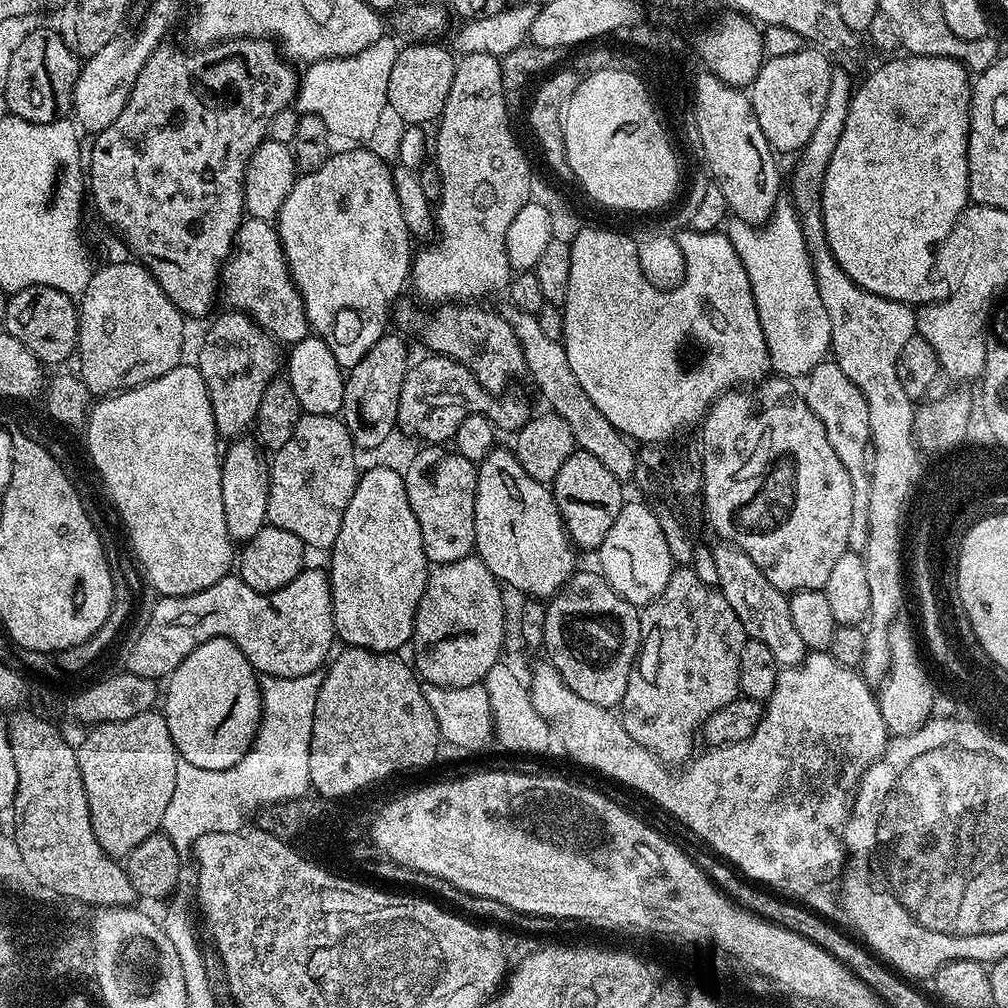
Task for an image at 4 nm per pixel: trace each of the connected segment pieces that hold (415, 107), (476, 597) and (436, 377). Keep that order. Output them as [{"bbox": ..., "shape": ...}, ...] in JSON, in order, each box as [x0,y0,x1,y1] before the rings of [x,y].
[{"bbox":[388,42,457,126],"shape":[[[412,42],[409,45],[409,48],[401,47],[397,51],[394,66],[390,69],[388,108],[398,119],[404,120],[405,125],[428,126],[431,120],[432,123],[439,121],[442,110],[446,106],[446,98],[450,98],[450,86],[454,82],[457,57],[447,47],[439,48],[439,43],[436,42]]]},{"bbox":[410,554,504,688],"shape":[[[475,554],[429,571],[410,641],[414,671],[424,684],[465,688],[484,681],[504,648],[504,596],[500,591],[500,581]]]},{"bbox":[396,354,530,446],"shape":[[[428,354],[425,357],[425,360],[420,360],[417,364],[415,361],[409,367],[406,378],[402,382],[402,390],[398,398],[398,418],[396,419],[401,433],[404,431],[408,436],[421,436],[425,445],[440,446],[455,437],[456,427],[469,414],[487,416],[501,433],[509,432],[509,434],[519,432],[521,426],[530,419],[526,397],[508,396],[509,394],[495,396],[480,385],[478,378],[474,378],[474,374],[470,374],[470,370],[466,370],[466,366],[462,366],[452,357],[439,354]]]}]

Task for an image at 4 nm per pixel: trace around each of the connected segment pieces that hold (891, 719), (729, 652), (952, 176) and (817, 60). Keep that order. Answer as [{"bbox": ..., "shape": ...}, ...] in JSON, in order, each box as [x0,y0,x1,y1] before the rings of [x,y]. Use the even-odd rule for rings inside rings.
[{"bbox":[879,627,936,737],"shape":[[[893,627],[890,631],[890,650],[892,665],[888,671],[888,679],[879,691],[882,718],[886,722],[889,733],[893,737],[909,736],[923,724],[933,719],[932,707],[936,704],[936,688],[916,653],[916,644],[912,641],[912,632],[908,628]]]},{"bbox":[622,566,750,766],"shape":[[[692,566],[677,567],[673,571],[672,577],[669,578],[669,582],[666,583],[664,592],[643,609],[640,618],[640,626],[643,629],[642,643],[640,645],[638,659],[630,674],[630,682],[626,686],[626,694],[622,701],[622,708],[625,708],[625,712],[622,712],[622,723],[626,734],[630,734],[630,738],[634,738],[634,742],[638,742],[638,746],[642,746],[647,752],[654,754],[657,760],[665,766],[680,766],[685,762],[691,761],[694,756],[692,751],[696,748],[696,740],[698,744],[698,733],[707,725],[708,719],[714,713],[722,710],[727,704],[734,702],[741,695],[740,663],[742,662],[742,650],[744,649],[744,644],[750,638],[748,633],[744,631],[738,614],[734,614],[730,602],[726,602],[724,595],[713,587],[713,585],[711,588],[694,569],[695,567]]]},{"bbox":[818,54,972,306],"shape":[[[904,54],[901,57],[901,60],[888,58],[881,68],[874,69],[861,84],[859,81],[858,87],[853,91],[852,100],[849,102],[849,113],[846,115],[845,129],[842,130],[842,136],[834,149],[833,157],[830,158],[818,203],[824,220],[828,248],[832,251],[838,266],[861,290],[909,306],[927,306],[941,295],[939,286],[932,284],[931,276],[932,267],[936,264],[936,247],[951,234],[956,219],[959,216],[961,219],[965,215],[970,204],[968,195],[968,117],[972,107],[972,80],[968,69],[954,58],[911,54]]]},{"bbox":[750,46,833,153],"shape":[[[805,46],[798,54],[783,58],[767,57],[760,65],[758,74],[750,85],[752,109],[758,118],[762,134],[777,153],[799,153],[810,142],[811,135],[818,127],[823,107],[830,91],[833,61],[827,60],[819,47]]]}]

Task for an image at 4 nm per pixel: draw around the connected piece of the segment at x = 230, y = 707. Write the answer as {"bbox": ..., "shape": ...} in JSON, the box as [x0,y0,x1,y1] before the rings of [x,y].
{"bbox":[162,640,260,770],"shape":[[[208,640],[198,646],[185,660],[167,677],[168,693],[163,693],[162,715],[168,724],[170,738],[174,742],[179,759],[190,762],[202,770],[226,770],[235,766],[243,758],[256,731],[260,729],[260,686],[258,673],[229,640]]]}

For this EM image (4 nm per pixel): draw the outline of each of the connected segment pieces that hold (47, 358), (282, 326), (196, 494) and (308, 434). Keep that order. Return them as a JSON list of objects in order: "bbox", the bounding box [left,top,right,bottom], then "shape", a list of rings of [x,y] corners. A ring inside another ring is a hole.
[{"bbox":[2,286,80,365],"shape":[[[30,286],[11,293],[6,306],[6,318],[2,322],[3,331],[9,332],[26,350],[39,358],[41,365],[60,364],[63,360],[73,359],[76,352],[76,339],[80,314],[73,297],[62,294],[48,286]]]},{"bbox":[222,216,310,346],"shape":[[[248,216],[240,223],[232,255],[222,273],[222,296],[228,299],[229,309],[245,312],[281,345],[291,346],[310,334],[308,316],[288,269],[280,233],[267,220]]]},{"bbox":[86,362,234,596],"shape":[[[181,362],[174,370],[162,374],[162,378],[154,378],[137,388],[126,388],[123,392],[117,392],[115,396],[105,396],[97,399],[91,405],[86,421],[86,433],[88,432],[88,452],[92,455],[92,464],[96,467],[98,475],[104,479],[124,524],[128,527],[128,536],[132,539],[132,548],[148,575],[148,580],[157,588],[160,596],[189,596],[198,590],[206,590],[214,586],[223,576],[229,575],[234,564],[234,542],[226,530],[226,510],[222,510],[222,448],[219,448],[216,427],[214,426],[214,414],[212,403],[206,390],[206,382],[202,378],[199,367],[195,363]]]},{"bbox":[267,415,358,549],"shape":[[[301,415],[290,440],[276,450],[272,456],[273,460],[270,460],[267,523],[274,528],[290,530],[290,534],[294,534],[294,538],[301,540],[309,549],[331,549],[333,542],[338,538],[338,530],[342,530],[346,506],[350,506],[350,498],[356,489],[356,455],[358,449],[352,442],[350,430],[339,415]]]}]

